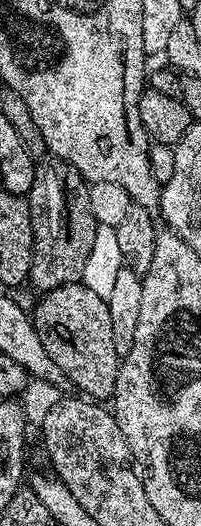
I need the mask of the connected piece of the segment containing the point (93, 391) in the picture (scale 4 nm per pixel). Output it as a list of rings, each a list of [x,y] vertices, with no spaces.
[[[81,281],[65,283],[56,289],[45,292],[42,299],[32,307],[34,328],[40,337],[40,345],[44,345],[44,353],[53,361],[59,372],[66,374],[70,383],[79,387],[83,396],[94,401],[106,401],[113,396],[116,389],[116,377],[120,366],[120,357],[116,353],[116,343],[112,341],[112,317],[108,317],[108,305],[104,299],[96,297],[92,289],[88,289]]]

